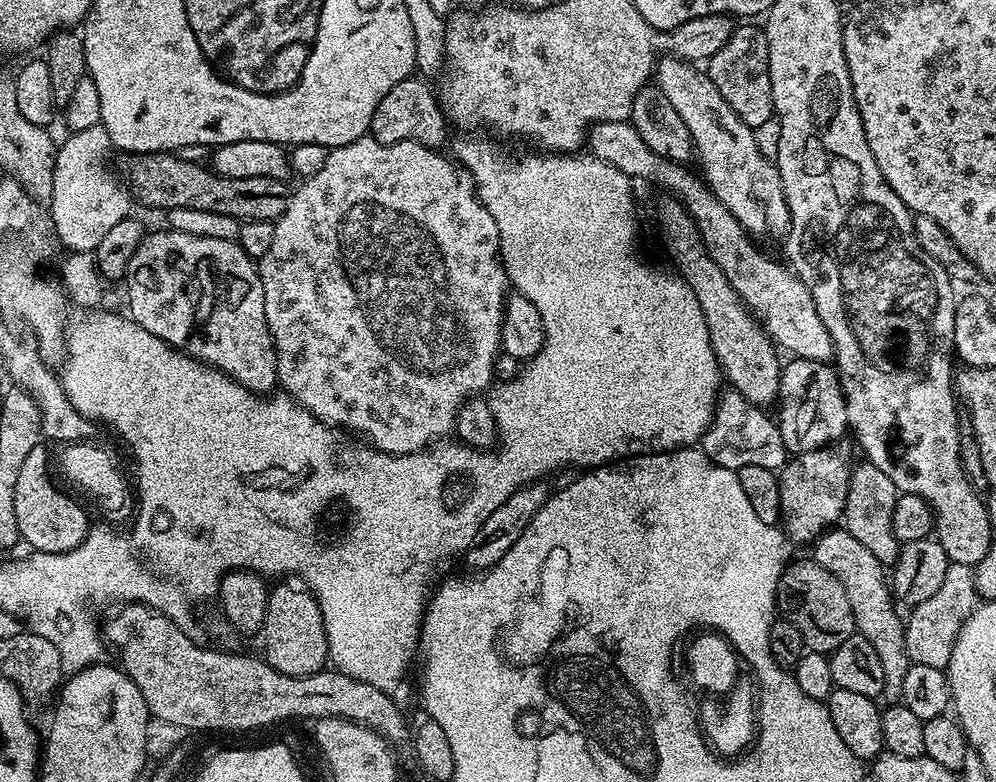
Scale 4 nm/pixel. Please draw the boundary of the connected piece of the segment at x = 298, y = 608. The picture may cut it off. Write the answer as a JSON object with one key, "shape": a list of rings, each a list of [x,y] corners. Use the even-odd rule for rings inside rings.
{"shape":[[[280,582],[268,594],[263,659],[283,676],[309,676],[329,663],[326,626],[322,622],[320,604],[307,586],[299,582]]]}

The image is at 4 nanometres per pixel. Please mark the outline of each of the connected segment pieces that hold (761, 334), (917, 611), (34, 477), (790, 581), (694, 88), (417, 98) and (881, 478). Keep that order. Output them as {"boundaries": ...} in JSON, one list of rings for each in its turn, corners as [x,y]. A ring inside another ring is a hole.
{"boundaries":[[[[660,195],[662,196],[656,200],[656,224],[660,227],[664,248],[668,251],[669,258],[676,263],[675,271],[679,279],[688,284],[698,298],[698,306],[706,318],[708,341],[712,344],[716,361],[720,364],[723,379],[727,383],[729,380],[732,383],[729,385],[735,391],[741,392],[751,404],[775,405],[780,395],[782,367],[777,345],[765,331],[763,323],[758,322],[743,298],[736,293],[734,286],[730,286],[726,274],[718,270],[718,262],[710,258],[698,226],[694,218],[690,218],[686,206],[677,196]]],[[[949,563],[946,578],[938,588],[938,594],[926,598],[926,602],[915,605],[912,613],[907,613],[904,633],[906,634],[906,654],[913,664],[947,669],[954,642],[970,614],[978,606],[974,574],[971,564]]],[[[43,443],[36,444],[34,450],[22,462],[22,470],[18,474],[18,486],[14,490],[14,514],[18,514],[18,530],[20,531],[21,541],[29,549],[37,552],[65,552],[74,550],[74,546],[81,544],[86,538],[90,521],[89,513],[67,491],[59,492],[52,485],[52,480],[48,477],[48,452],[44,449]]],[[[811,558],[795,560],[785,567],[776,583],[776,607],[783,619],[798,626],[807,651],[830,654],[838,646],[842,646],[846,638],[857,635],[854,610],[850,610],[850,601],[846,598],[842,582],[838,582],[838,578],[830,574],[830,570]]],[[[664,54],[655,61],[654,64],[654,84],[655,87],[662,90],[662,94],[666,94],[666,98],[670,98],[670,106],[674,106],[674,110],[678,110],[678,115],[682,117],[682,122],[686,122],[686,130],[690,130],[690,138],[692,139],[692,147],[694,149],[695,159],[700,159],[699,171],[702,173],[704,180],[708,184],[710,189],[719,200],[725,204],[730,210],[730,214],[734,214],[734,218],[739,224],[744,227],[745,233],[751,234],[753,237],[759,238],[759,236],[777,236],[777,238],[783,237],[788,231],[790,226],[790,210],[788,209],[788,203],[784,197],[784,191],[782,190],[782,178],[780,177],[780,171],[776,169],[775,163],[769,157],[762,154],[762,150],[758,146],[756,141],[756,133],[753,129],[746,126],[746,122],[742,122],[742,118],[738,118],[738,114],[734,114],[734,110],[730,110],[730,106],[726,106],[726,98],[722,98],[722,94],[718,94],[718,86],[714,86],[714,82],[708,77],[707,71],[701,70],[700,72],[695,63],[687,60],[681,60],[679,56],[673,56],[671,54]]],[[[409,78],[398,82],[372,115],[372,126],[370,134],[378,142],[393,144],[394,142],[418,142],[427,148],[443,149],[444,143],[448,140],[449,121],[446,119],[437,93],[428,84],[423,84],[417,78]]],[[[867,462],[857,463],[852,469],[852,477],[848,483],[846,494],[846,506],[842,517],[842,527],[854,534],[874,558],[885,566],[892,566],[896,563],[896,556],[900,552],[901,540],[894,534],[894,506],[898,490],[894,482],[890,482],[890,474],[882,474],[878,466]]]]}

